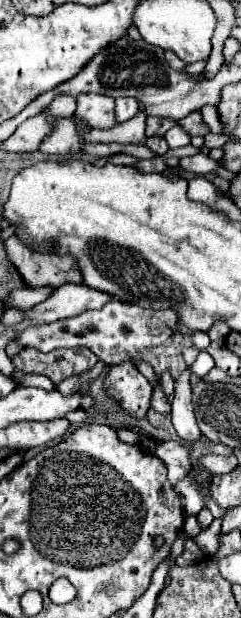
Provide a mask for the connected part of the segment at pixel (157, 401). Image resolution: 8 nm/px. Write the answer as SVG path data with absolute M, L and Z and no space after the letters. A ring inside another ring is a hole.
M157 378L157 384L155 384L155 388L153 388L151 406L153 406L157 412L161 412L161 414L169 414L169 412L171 412L171 404L169 404L169 400L167 400L167 396L165 396L163 388L161 388L159 378Z

